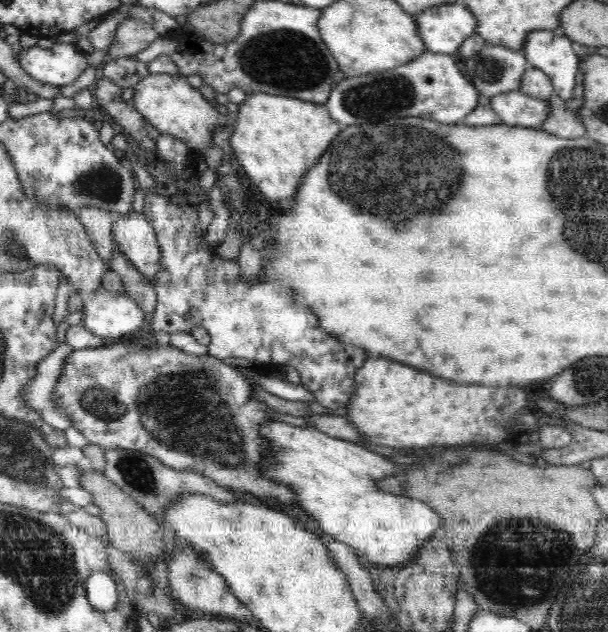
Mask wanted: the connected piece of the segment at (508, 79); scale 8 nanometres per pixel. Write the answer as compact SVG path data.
M485 45L479 54L465 60L465 75L477 88L479 95L496 97L519 91L523 74L529 69L526 56L501 45Z

